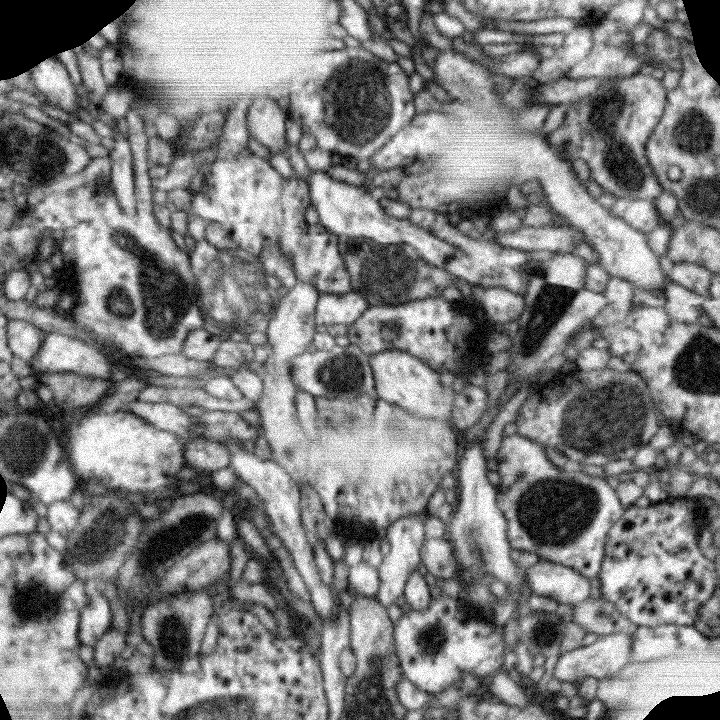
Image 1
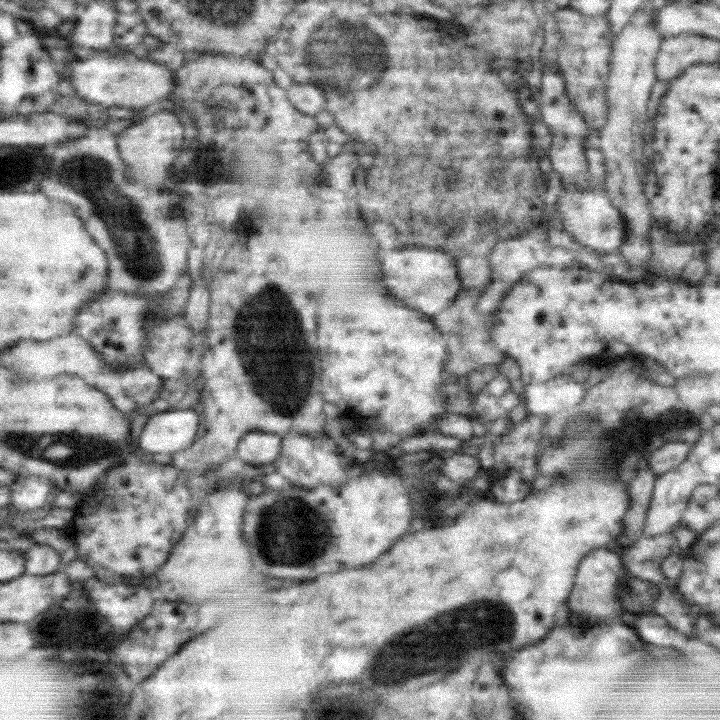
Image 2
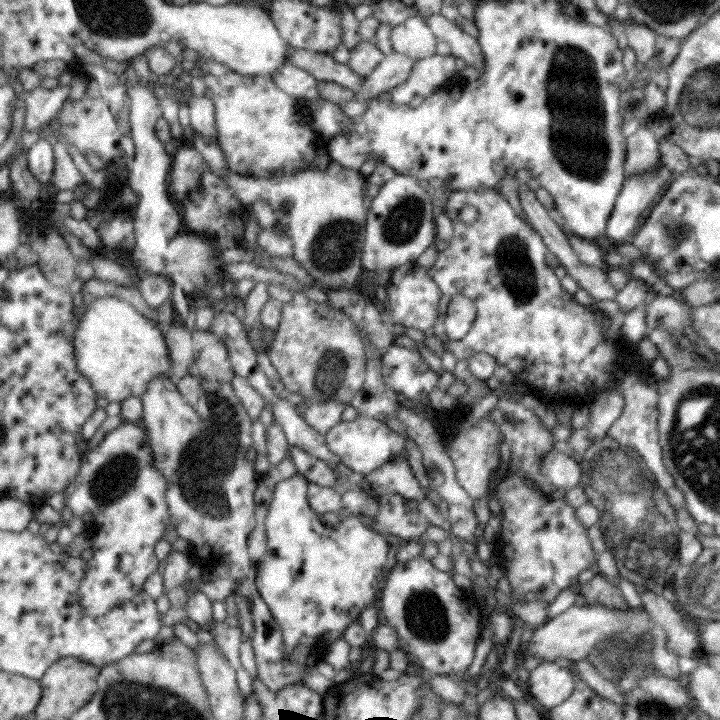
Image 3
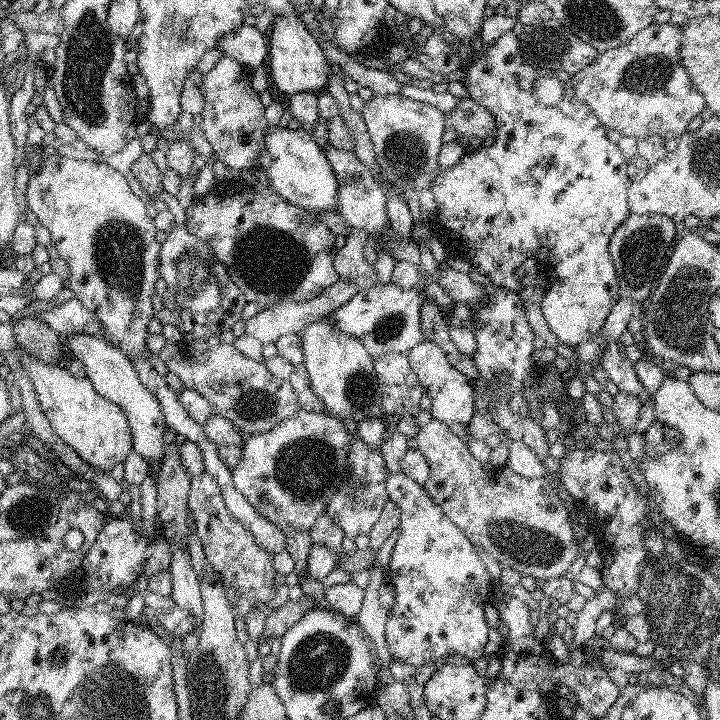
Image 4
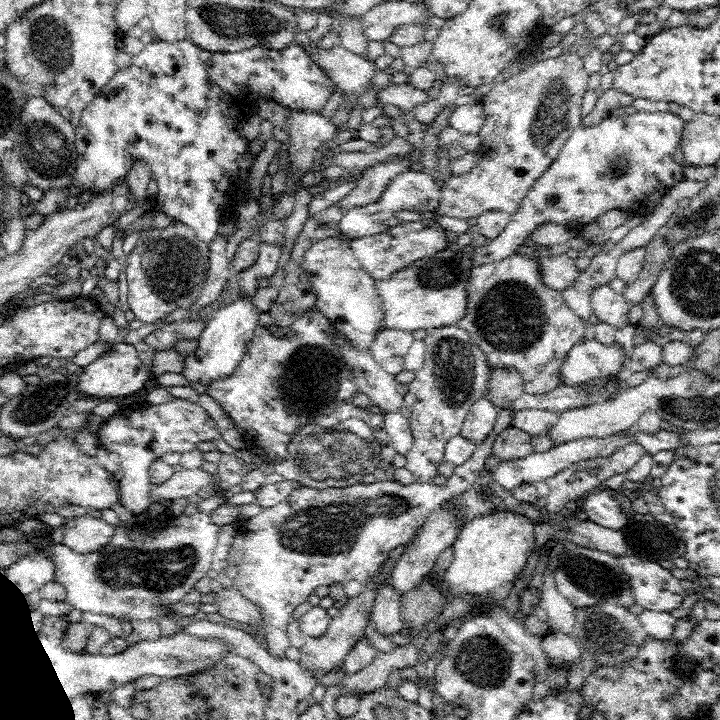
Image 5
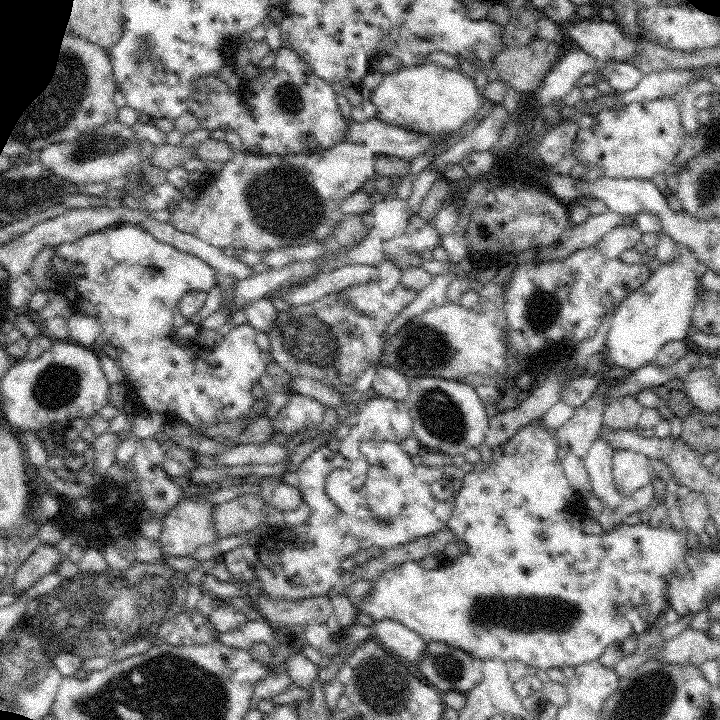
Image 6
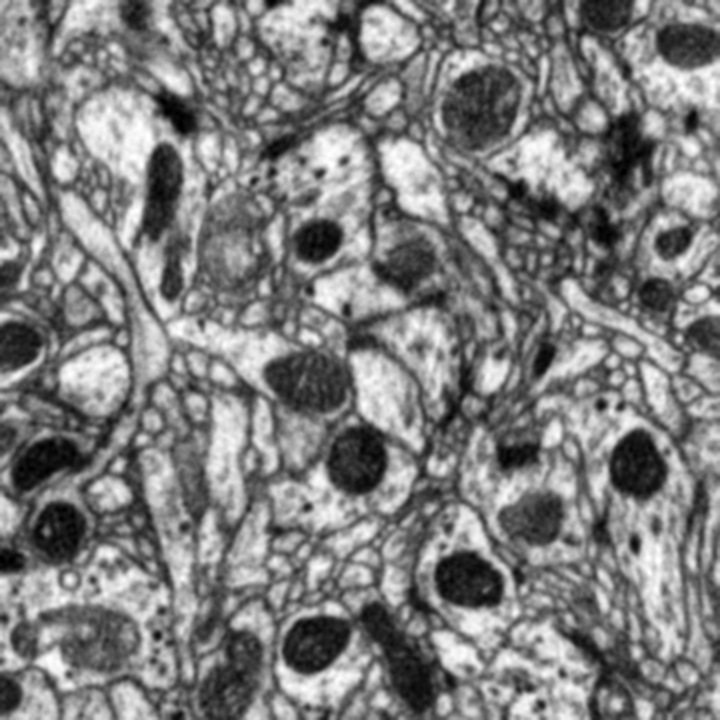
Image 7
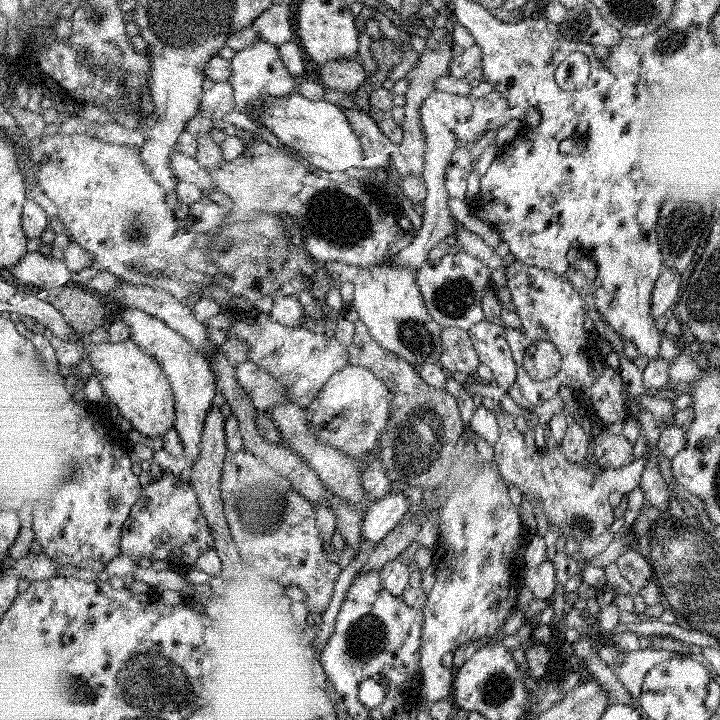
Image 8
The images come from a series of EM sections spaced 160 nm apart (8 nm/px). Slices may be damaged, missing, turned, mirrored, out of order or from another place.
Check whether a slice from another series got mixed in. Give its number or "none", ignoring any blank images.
2

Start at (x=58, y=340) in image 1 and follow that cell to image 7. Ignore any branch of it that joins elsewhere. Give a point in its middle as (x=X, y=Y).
(x=93, y=278)

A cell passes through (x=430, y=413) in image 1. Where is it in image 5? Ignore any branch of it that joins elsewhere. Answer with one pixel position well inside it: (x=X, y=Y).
(x=430, y=294)

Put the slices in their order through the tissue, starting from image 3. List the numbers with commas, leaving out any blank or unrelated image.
3, 6, 8, 4, 5, 7, 1

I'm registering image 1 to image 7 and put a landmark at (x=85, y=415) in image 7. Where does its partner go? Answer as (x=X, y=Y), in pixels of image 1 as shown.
(x=152, y=486)

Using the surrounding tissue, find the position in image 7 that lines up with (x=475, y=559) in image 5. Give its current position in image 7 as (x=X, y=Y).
(x=102, y=361)

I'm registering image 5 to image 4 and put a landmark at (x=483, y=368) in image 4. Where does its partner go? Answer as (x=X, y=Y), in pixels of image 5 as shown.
(x=376, y=169)

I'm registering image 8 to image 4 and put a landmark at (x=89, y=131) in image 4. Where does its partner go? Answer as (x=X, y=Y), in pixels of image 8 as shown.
(x=99, y=98)

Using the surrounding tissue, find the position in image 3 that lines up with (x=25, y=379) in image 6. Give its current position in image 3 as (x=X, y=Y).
(x=428, y=648)

